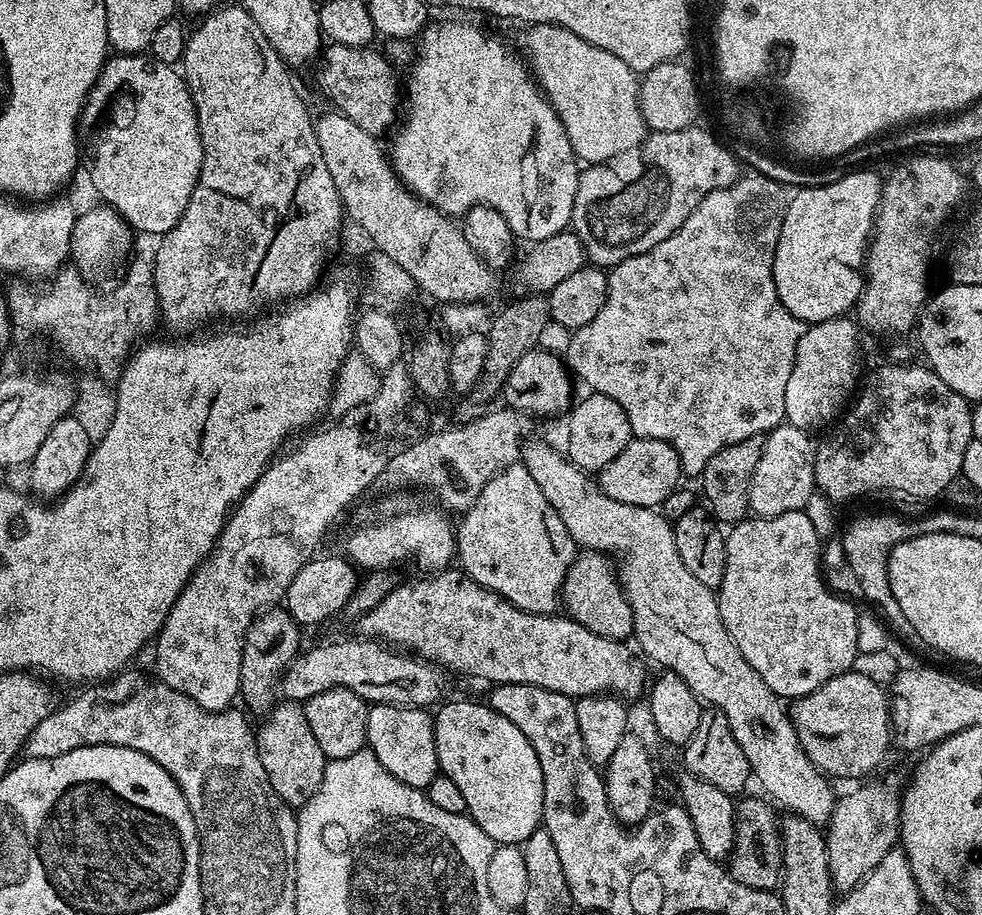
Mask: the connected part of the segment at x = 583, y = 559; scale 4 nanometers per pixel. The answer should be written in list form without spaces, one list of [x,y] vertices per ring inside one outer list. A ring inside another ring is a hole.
[[[584,550],[577,555],[564,579],[562,608],[572,619],[586,626],[586,630],[602,638],[624,642],[632,636],[632,611],[608,560],[609,557],[603,552]]]

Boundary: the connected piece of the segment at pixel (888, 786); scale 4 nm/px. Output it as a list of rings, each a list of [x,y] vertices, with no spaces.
[[[896,772],[890,773],[889,776],[882,777],[881,780],[876,779],[877,778],[869,779],[867,782],[856,786],[861,786],[861,788],[856,788],[853,790],[853,792],[846,793],[845,796],[841,795],[839,799],[837,799],[834,810],[830,814],[830,818],[828,819],[828,823],[826,825],[826,835],[824,837],[824,841],[826,842],[826,854],[828,855],[828,861],[830,862],[832,887],[837,893],[840,894],[849,892],[851,888],[858,887],[858,885],[860,885],[862,881],[865,880],[870,874],[870,870],[874,870],[874,866],[878,866],[878,862],[882,862],[882,858],[886,858],[886,854],[890,854],[890,850],[897,847],[898,841],[900,839],[900,797],[902,795],[902,780],[900,784],[900,776]]]

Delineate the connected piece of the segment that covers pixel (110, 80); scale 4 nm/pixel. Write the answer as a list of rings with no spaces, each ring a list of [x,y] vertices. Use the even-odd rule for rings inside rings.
[[[116,54],[105,59],[104,69],[98,74],[94,86],[88,91],[88,97],[84,99],[84,109],[80,111],[78,121],[78,140],[82,145],[83,159],[84,156],[88,159],[88,176],[92,179],[93,190],[104,199],[101,201],[107,207],[114,209],[126,221],[129,228],[137,233],[145,232],[148,236],[159,238],[176,225],[178,218],[182,218],[182,214],[186,210],[186,202],[190,202],[190,194],[194,194],[194,186],[198,182],[198,174],[202,170],[202,142],[198,130],[196,107],[192,101],[188,84],[173,65],[153,60],[148,54]]]

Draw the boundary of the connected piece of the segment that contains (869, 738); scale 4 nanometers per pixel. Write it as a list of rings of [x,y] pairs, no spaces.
[[[856,671],[830,678],[818,690],[799,697],[790,708],[802,750],[829,778],[859,781],[871,777],[883,762],[888,743],[891,745],[894,740],[890,700],[885,689],[883,692],[866,673]]]

